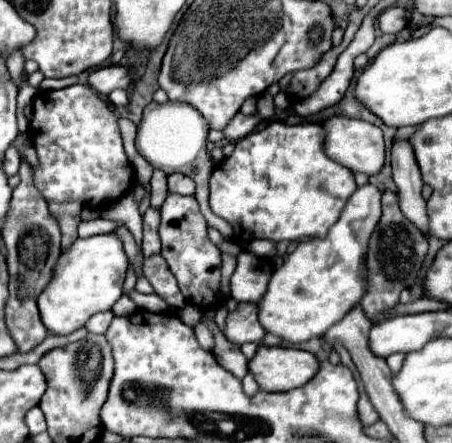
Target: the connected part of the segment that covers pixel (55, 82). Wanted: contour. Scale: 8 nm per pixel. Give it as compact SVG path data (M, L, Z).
M73 75L73 77L63 77L63 79L45 79L41 85L39 85L39 89L61 89L61 87L67 87L67 85L73 85L73 83L77 83L77 77Z

